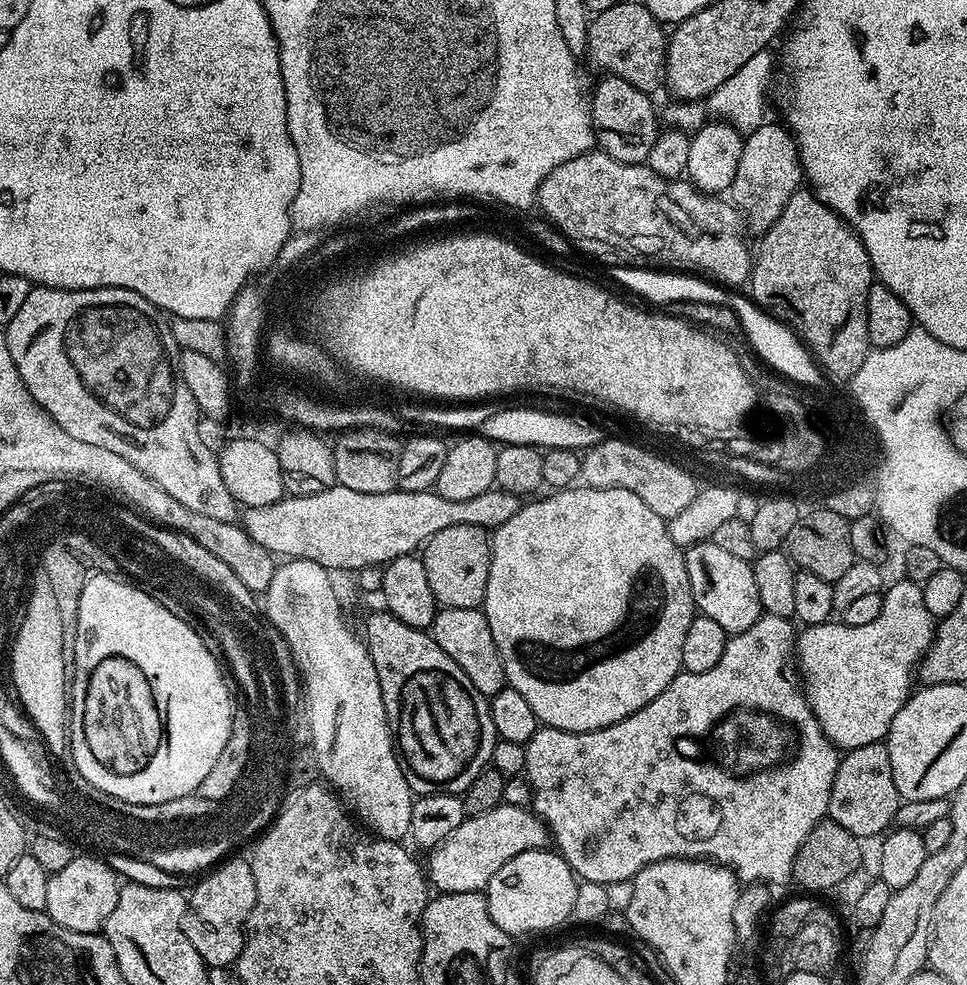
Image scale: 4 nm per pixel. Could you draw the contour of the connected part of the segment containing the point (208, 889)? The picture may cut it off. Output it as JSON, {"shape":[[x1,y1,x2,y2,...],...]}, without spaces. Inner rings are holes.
{"shape":[[238,858,225,859,223,862,217,863,207,874,201,875,199,877,201,880,197,882,192,896,190,892,187,897,188,911,184,914,184,933,186,938,190,938,190,946,194,946,194,950,198,950,198,954,209,968,227,968,235,965,240,951,244,947,248,916,252,913,252,907,256,901,254,874,251,872,249,861,244,858,242,860,234,859]]}

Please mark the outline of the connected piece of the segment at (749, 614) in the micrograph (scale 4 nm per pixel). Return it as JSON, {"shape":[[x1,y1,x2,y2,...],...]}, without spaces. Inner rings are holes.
{"shape":[[703,540,683,549,686,574,690,578,693,605,703,615,714,618,722,630,730,634,750,630,762,614,758,586,754,582,751,563,731,556,727,550,714,546,712,540]]}

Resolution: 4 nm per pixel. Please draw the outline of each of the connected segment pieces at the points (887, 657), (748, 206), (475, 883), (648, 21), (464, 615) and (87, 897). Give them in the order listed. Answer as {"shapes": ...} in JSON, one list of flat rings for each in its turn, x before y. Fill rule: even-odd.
{"shapes":[[[900,578,897,584,883,589,884,605,869,624,850,626,843,622,807,625,796,637,795,663,800,663,804,695,812,713,827,734,829,742,837,749,847,750,858,746,879,744,885,739,894,722,894,714,902,710,914,691,914,673,919,662,928,652,932,637,936,635,936,624,926,602,922,602,922,587,907,578]],[[765,122,753,133,744,136,742,158,738,158,738,170,730,189,730,200,743,223,756,231,756,234,767,232,770,226,782,214,786,202,801,187,802,169,800,154,796,151,796,142,783,123]],[[502,803,494,810,486,810,486,814,467,817,454,834,431,849,427,853,426,876,431,887,440,894,479,892,487,889,490,878,494,878,510,858,518,858,518,854,535,848,547,849,549,844,548,827,535,812]],[[618,2,610,6,610,10,595,13,588,21,586,60,601,68,601,73,625,79,642,92,656,94,665,83,667,46,665,25,656,20,642,2]],[[440,608,437,611,430,629,430,635,466,670,466,678,474,682,474,690,482,695,492,697,498,694,504,687,504,667,502,658,498,654,498,646,494,646,494,634,490,634,490,622,484,617,480,608]],[[76,854,70,866,49,875,44,911,54,923,75,932,99,933,103,929,106,918,110,918,110,910,114,910,118,902,122,887,122,880,107,863,107,859,96,854]]]}

